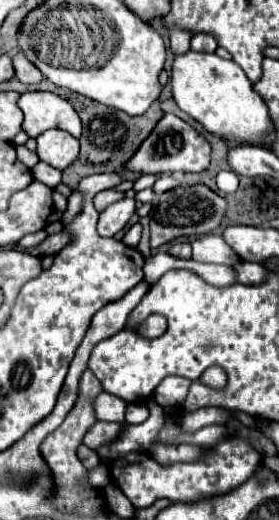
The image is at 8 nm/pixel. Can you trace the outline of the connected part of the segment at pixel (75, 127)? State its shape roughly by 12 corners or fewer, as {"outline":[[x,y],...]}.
{"outline":[[49,91],[23,93],[23,131],[63,129],[79,139],[79,115]]}

